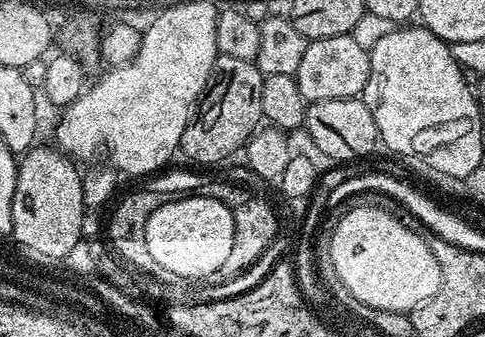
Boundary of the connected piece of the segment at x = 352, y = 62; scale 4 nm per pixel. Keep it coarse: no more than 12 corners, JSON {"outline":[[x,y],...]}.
{"outline":[[351,34],[308,41],[301,96],[360,97],[369,51]]}

